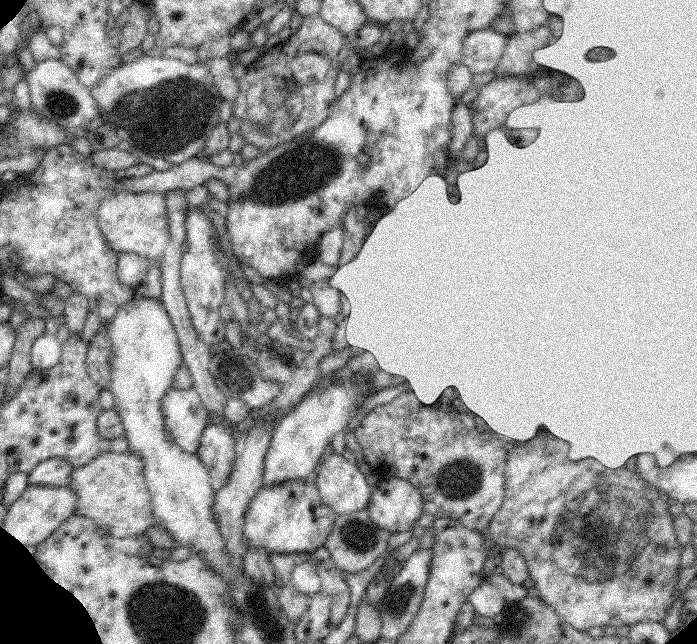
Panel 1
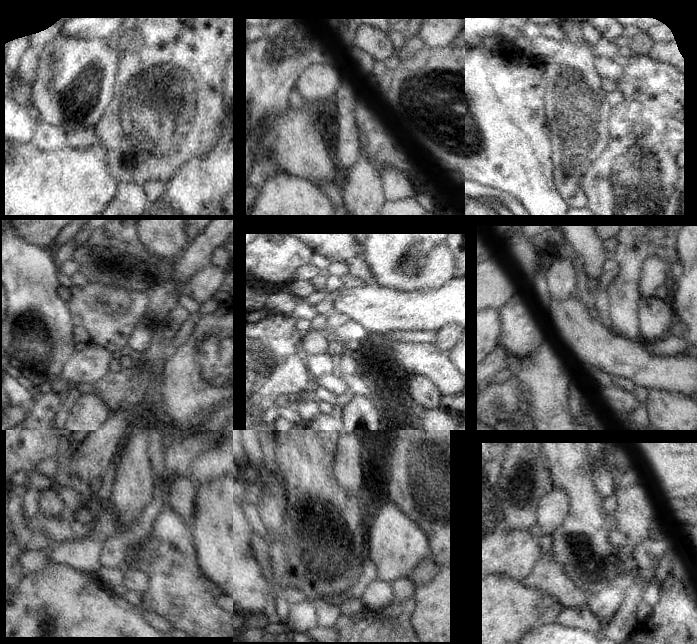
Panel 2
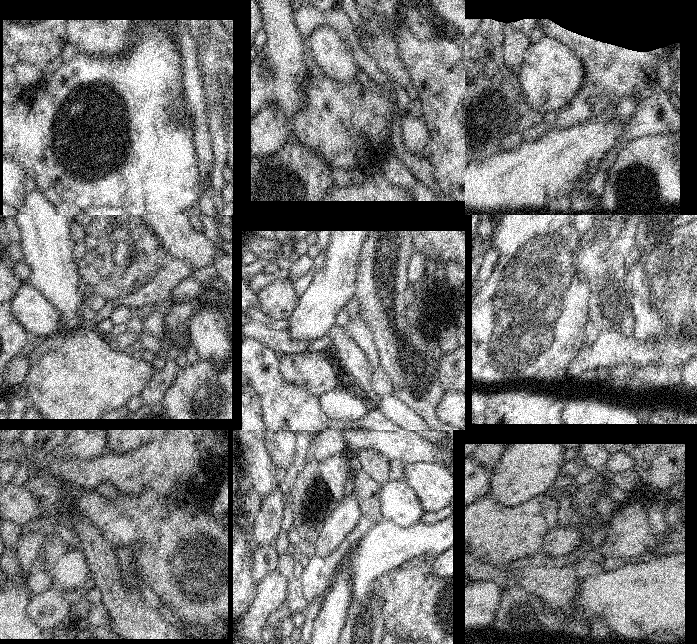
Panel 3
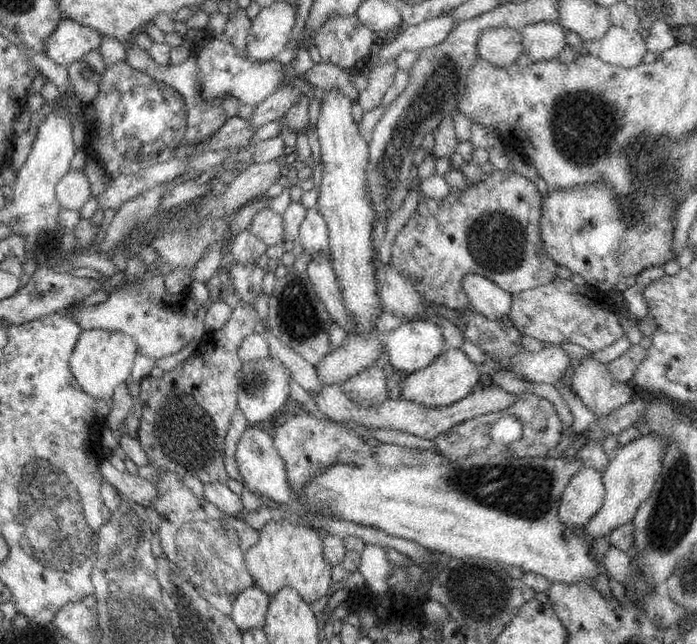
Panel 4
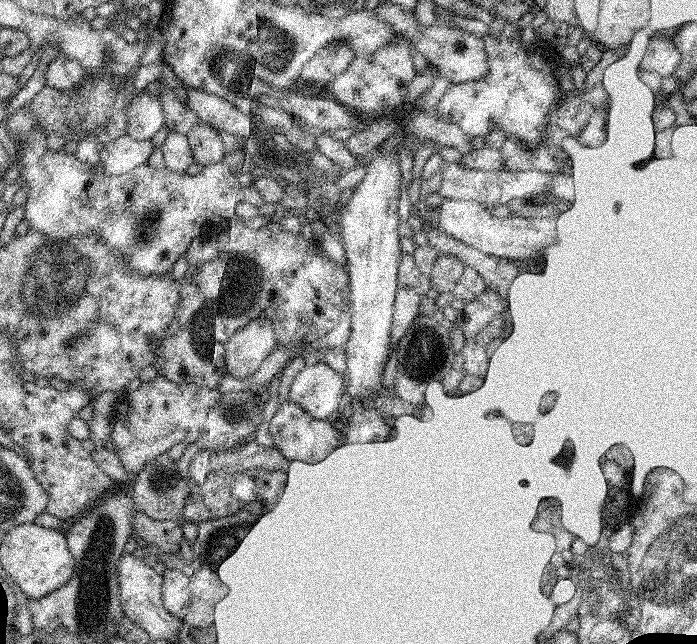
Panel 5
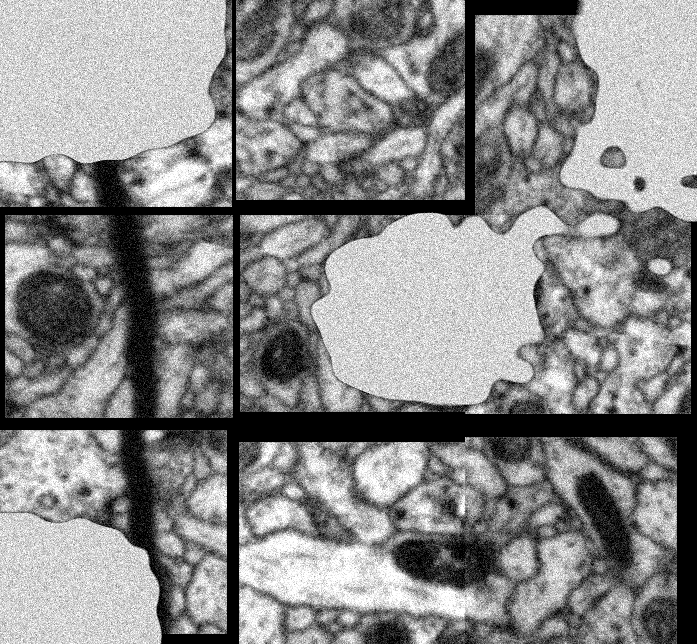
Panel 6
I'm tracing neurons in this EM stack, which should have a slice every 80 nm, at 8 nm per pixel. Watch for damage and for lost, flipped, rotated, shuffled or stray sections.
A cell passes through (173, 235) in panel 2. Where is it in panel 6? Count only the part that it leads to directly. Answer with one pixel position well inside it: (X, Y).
(262, 98)

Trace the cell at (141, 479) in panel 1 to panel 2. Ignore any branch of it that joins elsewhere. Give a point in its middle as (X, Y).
(491, 616)

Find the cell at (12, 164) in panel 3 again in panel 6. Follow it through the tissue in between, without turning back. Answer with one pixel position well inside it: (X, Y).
(521, 126)

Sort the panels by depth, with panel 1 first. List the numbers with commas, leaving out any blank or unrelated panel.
1, 6, 5, 4, 3, 2

